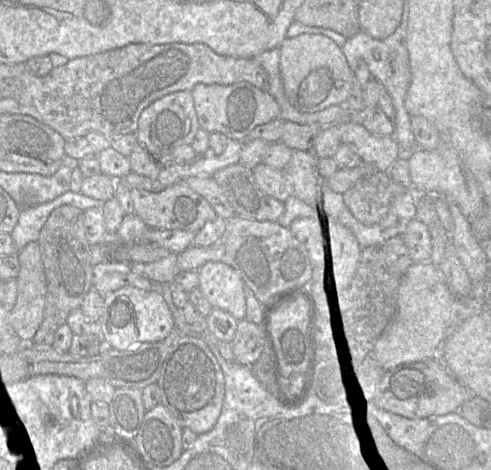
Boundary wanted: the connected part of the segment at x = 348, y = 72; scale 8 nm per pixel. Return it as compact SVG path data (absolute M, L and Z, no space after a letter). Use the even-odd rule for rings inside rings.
M323 34L286 37L279 47L279 67L284 93L300 112L313 113L330 106L344 105L356 79L342 49Z

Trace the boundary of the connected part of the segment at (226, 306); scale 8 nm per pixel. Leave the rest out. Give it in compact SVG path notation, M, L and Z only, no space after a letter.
M217 261L204 263L196 272L197 288L212 308L225 311L237 321L245 319L246 303L243 290L247 285L238 272Z

